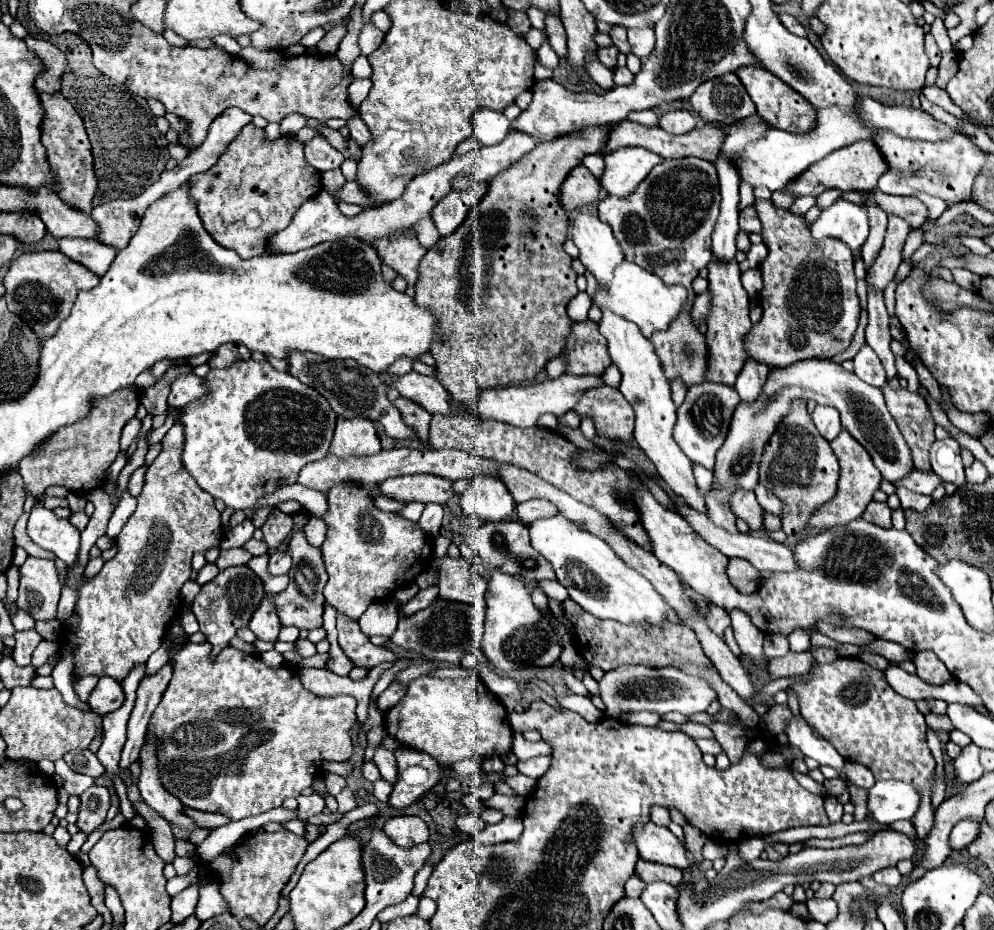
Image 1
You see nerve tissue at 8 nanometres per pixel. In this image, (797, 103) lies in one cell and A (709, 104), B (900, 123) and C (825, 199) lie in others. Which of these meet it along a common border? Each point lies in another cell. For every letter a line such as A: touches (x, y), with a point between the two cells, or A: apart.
A: touches (746, 91)
B: touches (797, 132)
C: apart

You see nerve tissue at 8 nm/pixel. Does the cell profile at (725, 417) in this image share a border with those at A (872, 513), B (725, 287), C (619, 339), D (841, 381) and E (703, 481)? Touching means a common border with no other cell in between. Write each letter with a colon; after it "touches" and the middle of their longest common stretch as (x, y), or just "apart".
A: apart
B: touches (719, 383)
C: touches (676, 441)
D: touches (725, 437)
E: touches (704, 467)

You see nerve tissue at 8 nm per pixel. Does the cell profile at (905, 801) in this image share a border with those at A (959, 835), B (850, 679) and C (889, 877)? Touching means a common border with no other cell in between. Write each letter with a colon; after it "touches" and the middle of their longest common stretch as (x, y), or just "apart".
A: apart
B: touches (914, 785)
C: apart

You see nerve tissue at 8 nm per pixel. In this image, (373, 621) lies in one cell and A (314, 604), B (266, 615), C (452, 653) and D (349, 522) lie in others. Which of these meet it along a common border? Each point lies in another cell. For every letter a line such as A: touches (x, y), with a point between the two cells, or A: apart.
A: apart
B: apart
C: touches (396, 628)
D: touches (370, 604)

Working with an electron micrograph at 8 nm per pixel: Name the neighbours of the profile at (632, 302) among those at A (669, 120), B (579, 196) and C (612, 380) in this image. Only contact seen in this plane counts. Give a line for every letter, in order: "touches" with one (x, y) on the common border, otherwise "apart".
A: apart
B: apart
C: apart

